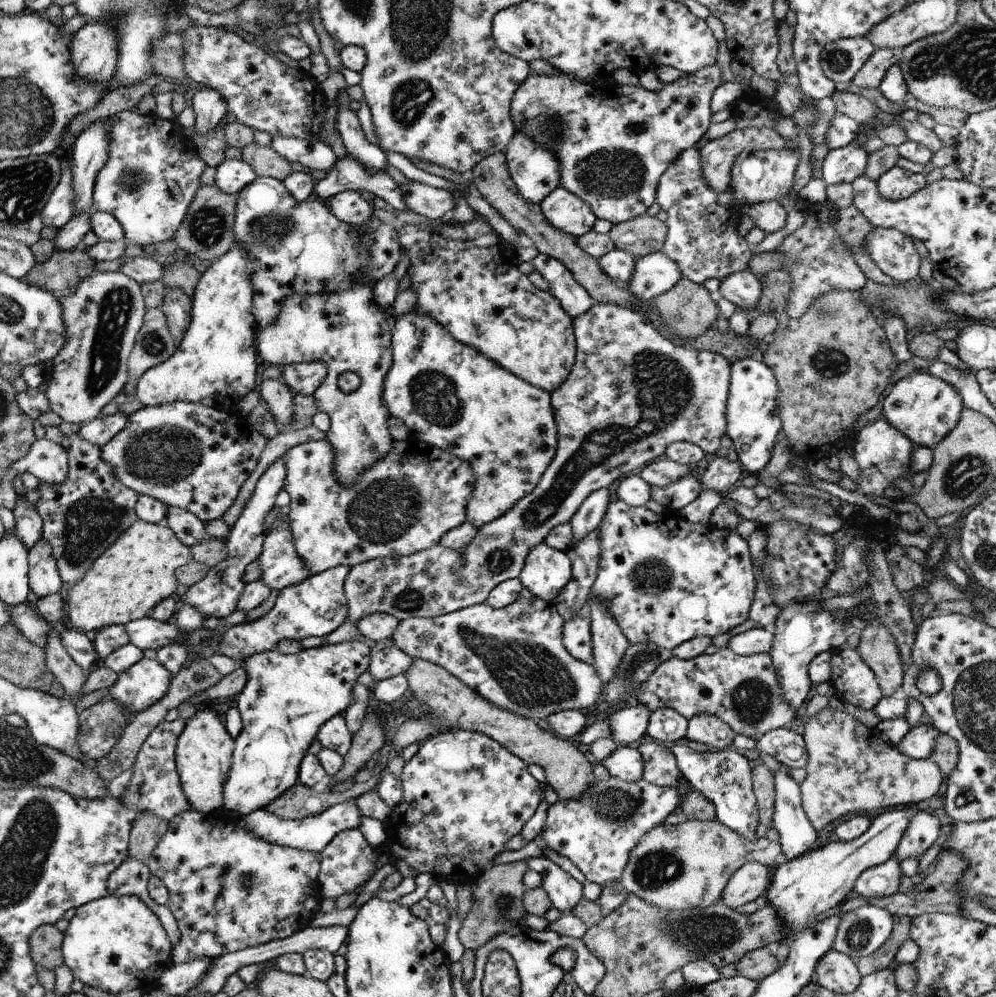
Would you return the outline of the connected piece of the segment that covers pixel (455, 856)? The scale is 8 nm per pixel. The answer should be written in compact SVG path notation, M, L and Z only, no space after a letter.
M455 729L454 731L436 732L434 735L429 736L423 741L420 750L406 762L399 778L403 782L402 800L398 807L392 808L392 814L383 823L386 829L386 841L382 849L386 852L388 861L391 863L406 862L406 866L414 868L414 872L416 872L412 876L414 879L420 874L426 874L427 872L434 878L439 879L439 882L449 882L456 887L459 884L468 884L472 888L476 884L477 878L482 876L486 870L493 867L492 862L494 862L494 858L498 854L508 851L506 848L508 842L512 837L520 833L520 830L524 828L524 824L534 816L534 812L538 810L538 806L542 802L541 784L528 772L528 765L523 760L520 760L518 756L506 750L505 746L478 731Z

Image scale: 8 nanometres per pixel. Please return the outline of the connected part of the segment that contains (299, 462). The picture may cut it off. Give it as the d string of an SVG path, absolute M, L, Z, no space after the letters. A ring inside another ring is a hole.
M411 437L394 440L386 458L378 458L378 462L362 474L354 486L342 486L335 467L337 452L326 439L298 444L285 454L288 476L284 488L290 495L287 508L290 530L296 552L310 574L317 575L342 565L353 567L375 558L416 554L438 545L443 534L467 521L467 504L476 482L472 466L462 458L420 440Z

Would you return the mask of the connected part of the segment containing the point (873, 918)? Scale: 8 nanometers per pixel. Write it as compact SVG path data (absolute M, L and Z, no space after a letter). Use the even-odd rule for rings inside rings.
M865 905L841 914L833 950L855 962L874 954L890 938L894 923L891 912L876 905Z

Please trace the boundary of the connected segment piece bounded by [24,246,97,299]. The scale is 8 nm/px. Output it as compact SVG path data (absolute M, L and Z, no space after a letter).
M84 246L70 252L55 250L48 260L34 265L24 279L34 286L45 287L61 299L77 292L81 282L96 272L96 263Z

